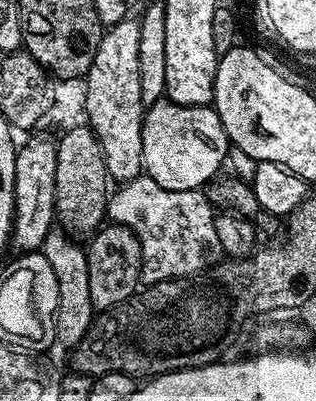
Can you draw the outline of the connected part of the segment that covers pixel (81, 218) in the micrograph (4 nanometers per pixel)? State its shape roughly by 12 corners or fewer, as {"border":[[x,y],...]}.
{"border":[[95,132],[58,136],[55,218],[76,236],[107,219],[109,176]]}

